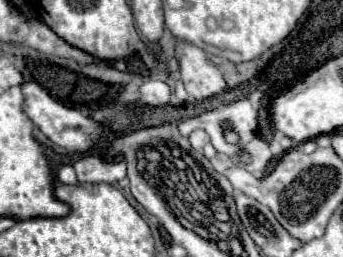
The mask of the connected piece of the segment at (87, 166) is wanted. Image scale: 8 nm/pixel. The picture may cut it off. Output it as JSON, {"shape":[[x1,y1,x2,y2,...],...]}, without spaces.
{"shape":[[85,155,75,165,77,179,81,183,111,183,115,185,125,177,125,161,105,161,99,155]]}

